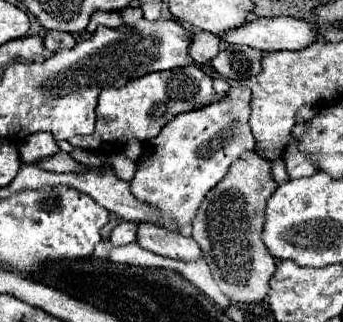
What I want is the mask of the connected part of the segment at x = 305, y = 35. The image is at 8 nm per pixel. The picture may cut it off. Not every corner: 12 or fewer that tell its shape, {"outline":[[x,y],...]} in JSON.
{"outline":[[261,17],[225,33],[231,45],[301,51],[315,43],[311,21]]}

